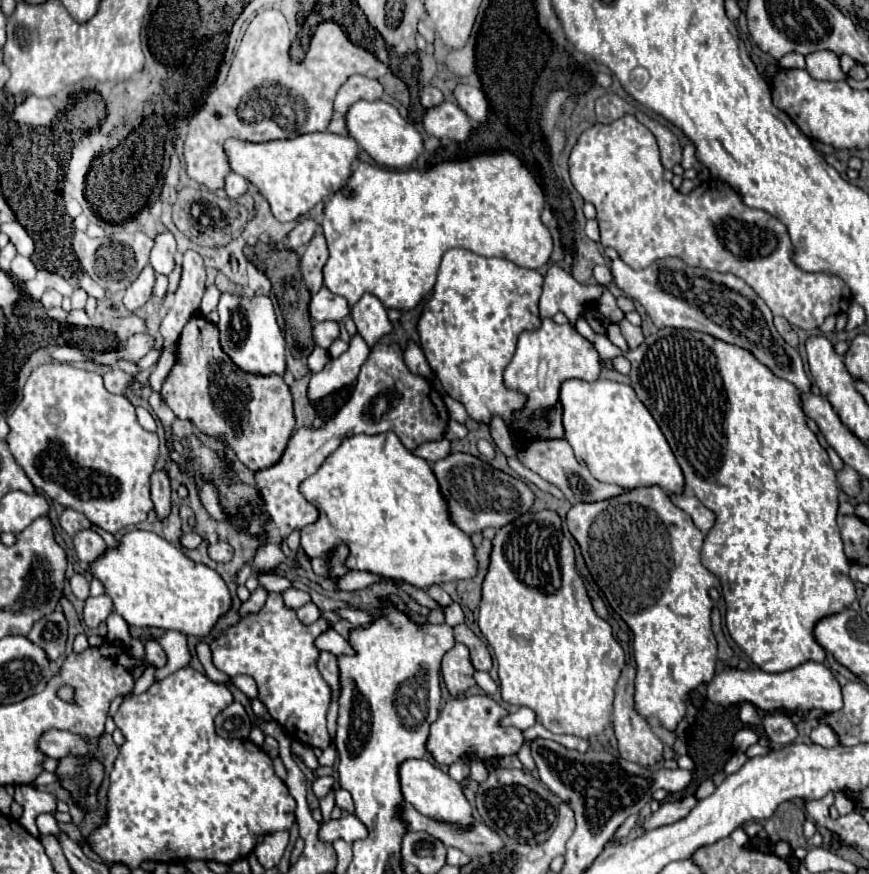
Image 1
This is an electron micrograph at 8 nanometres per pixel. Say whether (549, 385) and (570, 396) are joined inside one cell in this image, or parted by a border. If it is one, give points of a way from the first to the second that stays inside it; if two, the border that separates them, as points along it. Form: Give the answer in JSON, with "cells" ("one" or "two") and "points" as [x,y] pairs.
{"cells":"two","points":[[564,438],[563,408],[560,400],[561,385],[569,379],[593,382],[602,376]]}

